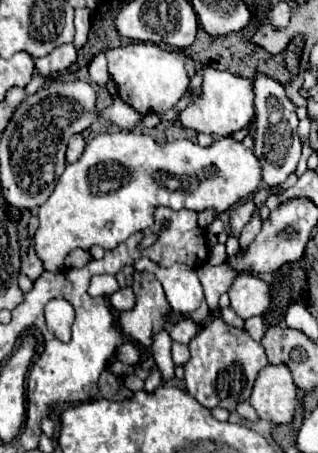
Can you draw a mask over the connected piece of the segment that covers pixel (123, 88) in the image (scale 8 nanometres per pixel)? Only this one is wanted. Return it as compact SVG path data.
M134 42L128 46L106 50L108 58L108 72L118 88L118 96L130 104L142 116L154 112L162 116L170 108L178 104L190 90L190 76L186 72L184 62L178 58L176 52L168 52L156 44Z

